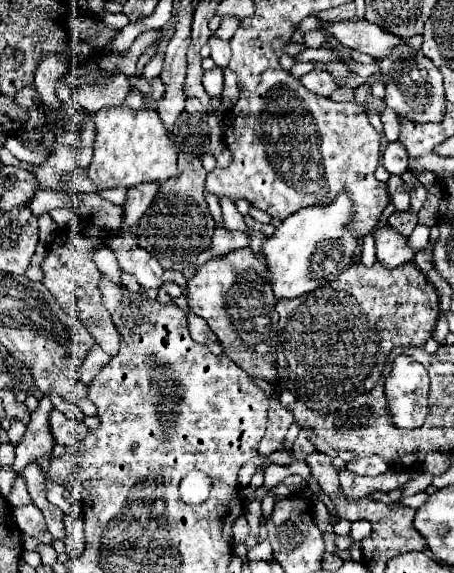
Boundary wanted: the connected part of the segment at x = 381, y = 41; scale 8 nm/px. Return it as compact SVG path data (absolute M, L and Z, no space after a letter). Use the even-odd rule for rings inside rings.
M365 19L323 23L323 27L345 47L367 53L367 55L375 57L377 61L389 57L393 53L393 47L397 47L401 43L401 39L393 41L393 33L387 33L381 27L377 27Z

